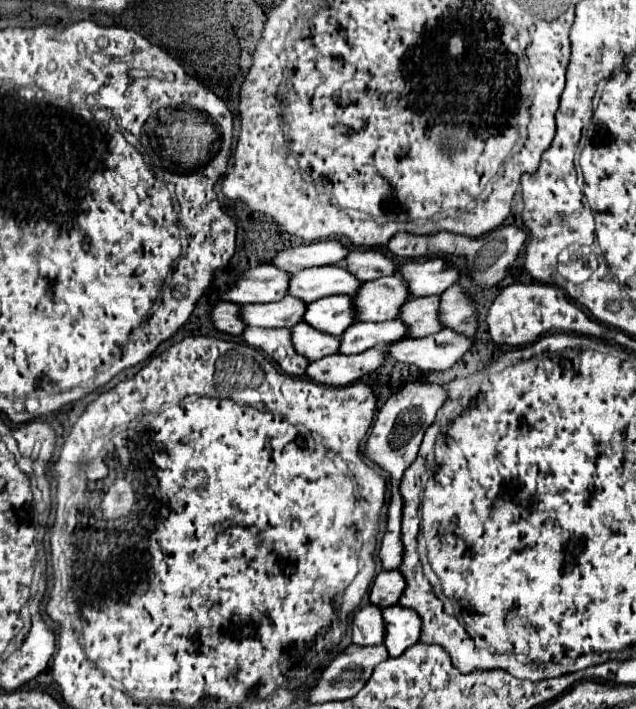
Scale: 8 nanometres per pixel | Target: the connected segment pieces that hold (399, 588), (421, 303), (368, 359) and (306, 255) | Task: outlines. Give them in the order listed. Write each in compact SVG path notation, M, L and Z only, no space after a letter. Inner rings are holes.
M397 568L395 570L385 570L385 572L375 576L369 600L375 606L387 608L387 606L393 606L393 604L399 602L403 590L405 590L405 578L403 578L401 570L397 570Z
M423 296L411 298L401 310L401 318L409 322L409 336L429 336L443 330L443 322L439 320L439 302L441 296Z
M375 346L373 350L365 350L353 356L333 354L317 362L311 362L307 368L307 376L327 386L347 386L357 382L361 376L377 370L385 360L387 360L385 346Z
M319 240L307 246L287 248L285 252L277 254L273 264L289 274L295 274L305 268L325 266L325 264L339 264L347 258L349 248L341 240Z

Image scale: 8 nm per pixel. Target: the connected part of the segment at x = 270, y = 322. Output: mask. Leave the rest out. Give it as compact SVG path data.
M285 296L279 302L243 306L241 318L247 322L247 326L291 328L297 322L303 322L305 310L307 310L307 302L301 302L301 298Z

